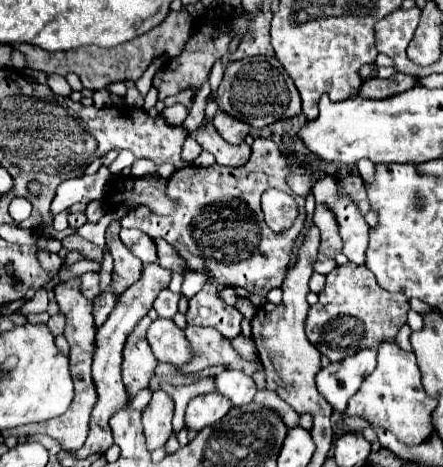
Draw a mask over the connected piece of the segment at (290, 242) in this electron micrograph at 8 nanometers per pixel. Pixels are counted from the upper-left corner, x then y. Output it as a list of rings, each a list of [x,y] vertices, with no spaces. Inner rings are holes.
[[[256,138],[252,144],[252,156],[242,168],[226,168],[214,164],[210,168],[188,166],[176,170],[166,186],[168,198],[178,204],[172,214],[160,216],[146,206],[138,206],[120,220],[122,228],[138,228],[148,236],[164,238],[180,252],[186,264],[190,264],[190,270],[208,270],[208,276],[212,276],[208,278],[206,286],[188,302],[188,326],[212,326],[224,338],[232,340],[241,334],[244,317],[235,307],[226,306],[224,300],[218,298],[218,290],[234,286],[244,288],[248,294],[268,294],[286,278],[290,252],[294,250],[294,242],[300,236],[306,218],[304,198],[296,196],[288,188],[288,174],[290,170],[278,146],[272,140]],[[268,188],[290,194],[298,204],[298,218],[284,232],[272,232],[264,222],[260,196]]]

